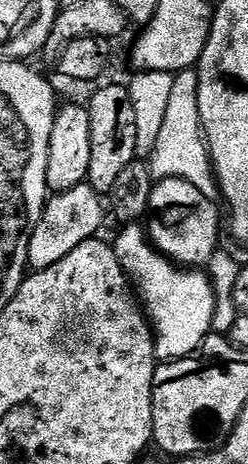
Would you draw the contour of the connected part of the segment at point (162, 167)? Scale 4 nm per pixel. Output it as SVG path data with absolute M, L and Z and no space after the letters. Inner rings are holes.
M186 70L176 73L171 86L171 99L167 101L167 115L163 117L163 127L159 129L153 152L147 157L149 172L154 181L167 178L192 180L207 198L216 201L219 196L217 178L213 174L213 161L209 159L209 148L201 131L199 118L199 78L196 71Z

